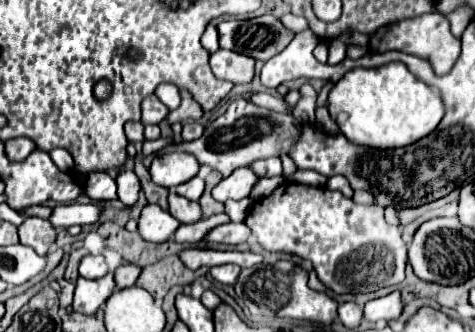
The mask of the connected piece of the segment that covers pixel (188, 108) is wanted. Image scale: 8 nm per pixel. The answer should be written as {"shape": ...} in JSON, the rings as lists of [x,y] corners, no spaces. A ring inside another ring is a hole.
{"shape":[[[181,90],[181,94],[183,94],[183,104],[181,104],[177,110],[171,110],[169,116],[167,116],[167,120],[169,120],[171,124],[175,124],[175,122],[185,122],[185,120],[199,120],[201,114],[203,114],[201,108],[187,96],[187,92]]]}

